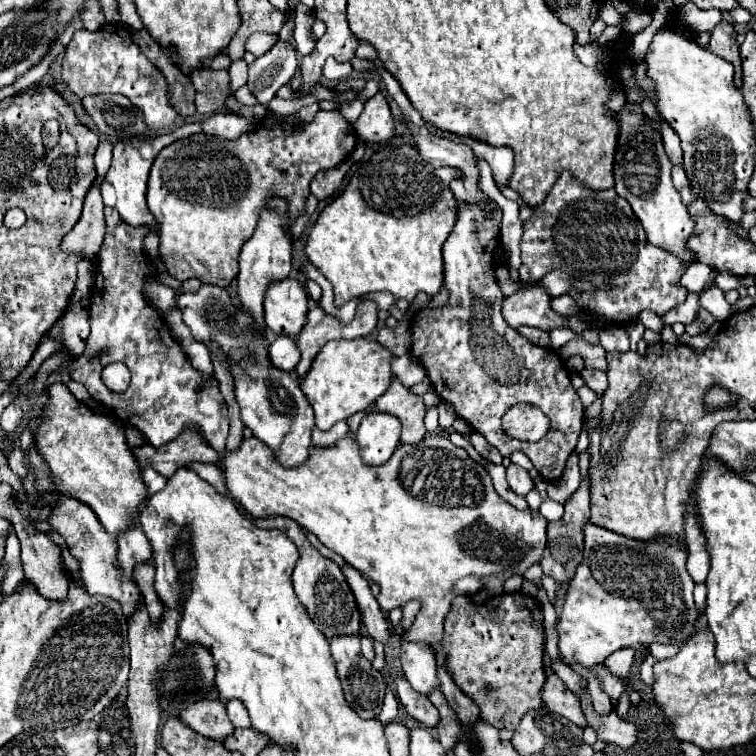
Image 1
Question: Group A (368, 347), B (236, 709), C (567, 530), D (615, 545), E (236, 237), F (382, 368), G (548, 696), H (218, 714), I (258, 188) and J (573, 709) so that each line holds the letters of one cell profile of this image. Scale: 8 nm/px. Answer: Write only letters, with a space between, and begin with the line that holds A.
A F
B
C
D
E I
G J
H

